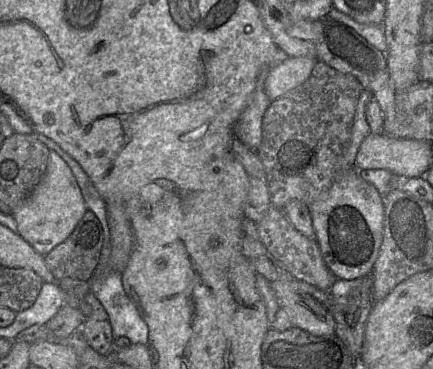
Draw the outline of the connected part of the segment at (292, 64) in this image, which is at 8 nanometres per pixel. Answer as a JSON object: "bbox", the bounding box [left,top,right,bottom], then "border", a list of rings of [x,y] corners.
{"bbox":[264,57,318,102],"border":[[[287,57],[274,66],[265,80],[264,91],[273,102],[305,82],[318,62],[313,57]]]}

